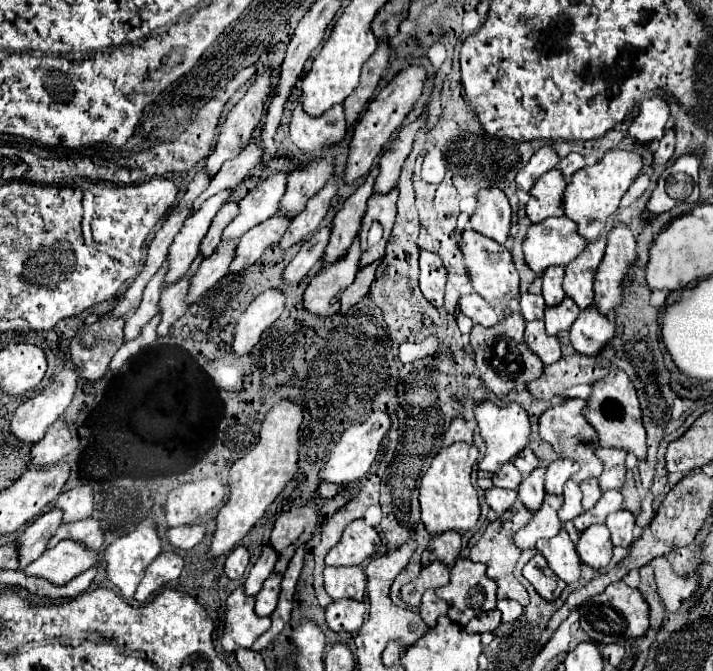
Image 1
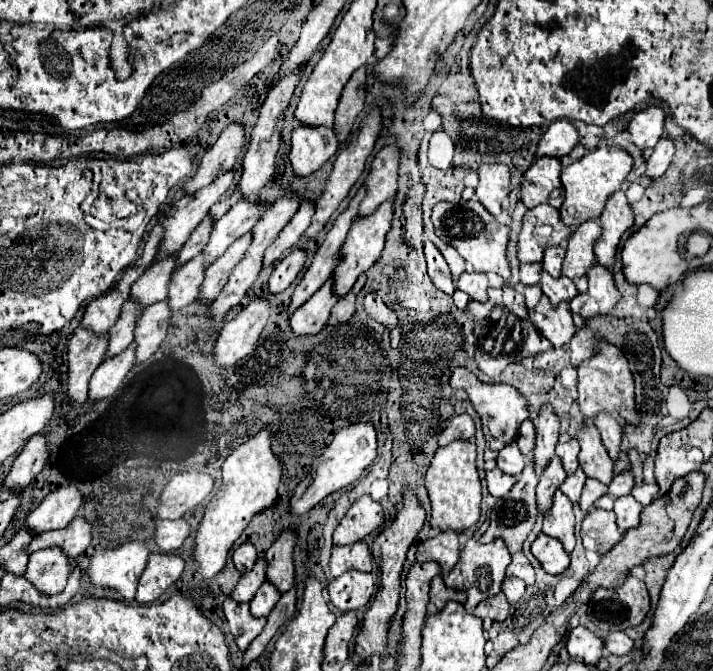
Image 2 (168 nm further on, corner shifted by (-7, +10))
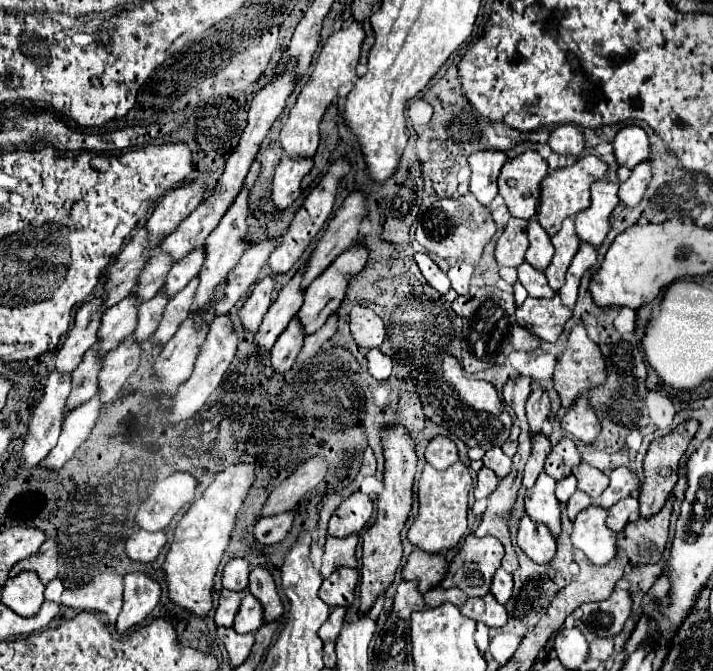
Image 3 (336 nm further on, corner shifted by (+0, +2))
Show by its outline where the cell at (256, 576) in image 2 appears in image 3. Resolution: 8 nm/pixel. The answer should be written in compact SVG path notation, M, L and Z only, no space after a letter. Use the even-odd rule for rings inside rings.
M245 588L245 592L229 592L229 590L221 590L221 598L219 598L219 606L215 612L215 624L217 626L231 626L237 614L237 608L241 604L241 600L249 594L249 588Z

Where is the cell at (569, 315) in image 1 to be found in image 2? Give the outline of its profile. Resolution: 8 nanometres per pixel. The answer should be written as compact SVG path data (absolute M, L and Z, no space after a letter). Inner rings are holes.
M540 272L540 288L542 292L550 298L552 304L558 304L562 300L572 300L572 296L576 296L576 286L572 284L572 280L568 280L566 276L560 278L552 278L548 272Z

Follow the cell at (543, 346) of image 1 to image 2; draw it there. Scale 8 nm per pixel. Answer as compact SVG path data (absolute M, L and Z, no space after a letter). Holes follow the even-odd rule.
M542 296L540 302L532 310L528 310L528 316L532 324L542 332L542 336L546 336L554 344L554 348L564 346L576 332L568 302L552 306L548 296Z

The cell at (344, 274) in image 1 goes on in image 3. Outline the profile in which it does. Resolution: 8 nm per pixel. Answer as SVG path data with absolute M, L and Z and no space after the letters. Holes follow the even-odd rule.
M295 316L289 322L287 330L277 338L275 346L271 348L271 364L275 372L287 372L295 364L295 358L299 356L303 342L305 334L301 334L301 322Z

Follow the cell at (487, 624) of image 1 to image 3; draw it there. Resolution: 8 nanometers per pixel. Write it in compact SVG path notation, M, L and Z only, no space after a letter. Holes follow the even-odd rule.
M491 594L485 598L469 598L467 604L461 608L463 616L469 616L475 622L483 622L489 628L499 628L505 626L507 622L507 610L501 606Z

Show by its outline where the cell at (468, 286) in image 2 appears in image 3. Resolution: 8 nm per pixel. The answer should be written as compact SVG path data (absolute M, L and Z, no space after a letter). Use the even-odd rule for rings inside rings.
M455 262L451 266L451 270L447 272L449 280L451 280L451 288L461 294L461 296L467 296L469 294L469 282L473 278L473 266L467 264L467 262Z

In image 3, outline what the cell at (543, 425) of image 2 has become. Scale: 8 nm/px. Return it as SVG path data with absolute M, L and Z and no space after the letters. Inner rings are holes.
M533 386L533 392L529 394L525 408L527 408L531 436L537 436L537 432L541 432L543 422L551 416L551 402L549 402L547 392L541 386Z

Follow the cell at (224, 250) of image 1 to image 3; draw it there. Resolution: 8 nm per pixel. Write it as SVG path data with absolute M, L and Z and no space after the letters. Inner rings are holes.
M153 296L151 300L147 300L145 304L139 306L139 324L135 328L135 336L137 340L147 340L155 330L157 330L157 324L161 322L161 312L165 310L165 304L169 302L167 296Z

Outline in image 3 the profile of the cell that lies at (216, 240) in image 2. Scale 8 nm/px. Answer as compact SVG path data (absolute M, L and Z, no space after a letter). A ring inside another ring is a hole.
M205 246L195 248L189 256L185 256L185 260L179 260L171 268L171 272L167 276L167 282L161 288L161 292L165 292L167 296L173 298L181 288L185 288L185 284L189 284L191 278L197 276L197 272L201 272L203 262L205 262Z

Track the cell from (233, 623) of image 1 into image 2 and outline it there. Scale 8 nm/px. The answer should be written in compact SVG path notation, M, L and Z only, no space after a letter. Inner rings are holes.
M226 598L222 604L224 616L228 620L230 632L236 638L236 644L242 652L246 652L246 648L250 646L250 642L262 632L266 618L254 618L250 614L248 604L236 604L232 598Z

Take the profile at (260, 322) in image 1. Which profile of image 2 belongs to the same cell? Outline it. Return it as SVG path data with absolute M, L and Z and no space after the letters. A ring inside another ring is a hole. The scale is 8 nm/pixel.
M256 298L246 308L242 308L230 322L226 322L214 342L214 366L228 368L234 366L240 358L248 356L258 342L258 336L268 322L268 316L270 304Z

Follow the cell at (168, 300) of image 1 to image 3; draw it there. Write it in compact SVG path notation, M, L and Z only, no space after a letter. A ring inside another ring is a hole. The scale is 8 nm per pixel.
M131 334L131 336L127 336L127 340L121 340L121 346L113 348L113 352L109 352L109 356L105 356L103 370L99 374L99 390L101 390L103 404L115 400L121 386L139 368L141 352L143 352L141 344Z

